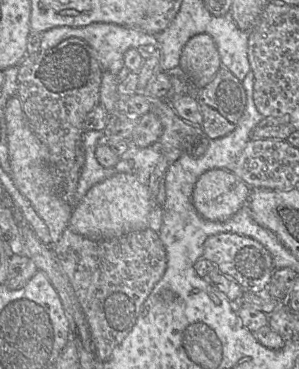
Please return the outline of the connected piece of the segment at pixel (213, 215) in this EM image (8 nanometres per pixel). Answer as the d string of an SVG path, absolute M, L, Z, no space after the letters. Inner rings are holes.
M210 169L195 183L192 202L206 220L222 222L247 205L251 188L232 172Z

